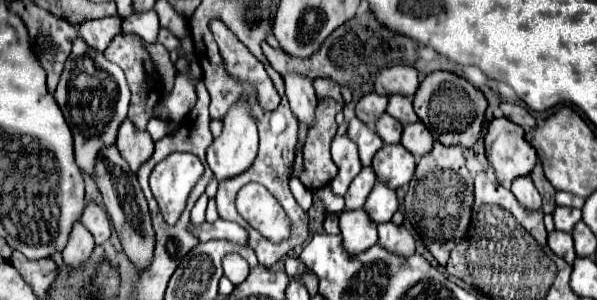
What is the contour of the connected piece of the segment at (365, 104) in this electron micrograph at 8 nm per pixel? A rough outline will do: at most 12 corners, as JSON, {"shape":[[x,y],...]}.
{"shape":[[376,92],[362,96],[356,116],[370,128],[386,112],[388,98]]}

